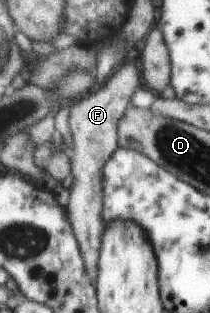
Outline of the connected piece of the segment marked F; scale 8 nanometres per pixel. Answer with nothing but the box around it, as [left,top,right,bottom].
[67,64,144,284]

